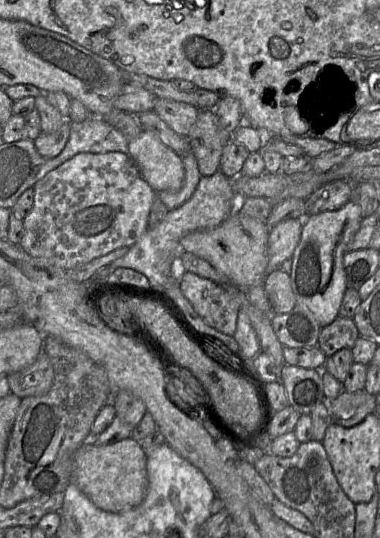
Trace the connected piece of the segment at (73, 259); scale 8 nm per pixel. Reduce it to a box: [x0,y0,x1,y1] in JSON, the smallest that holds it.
[20,152,157,270]

